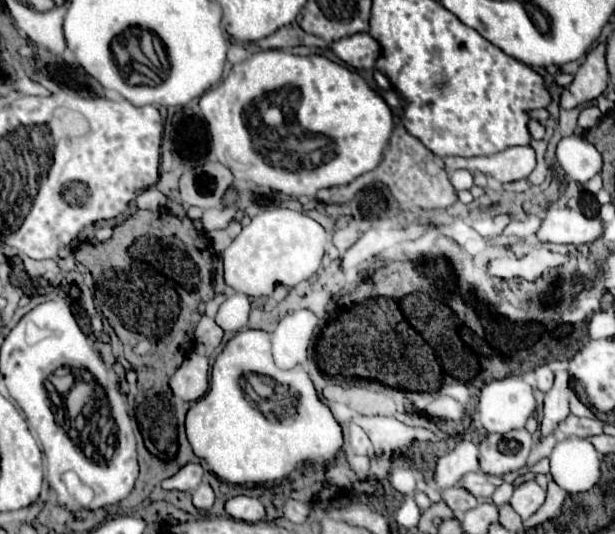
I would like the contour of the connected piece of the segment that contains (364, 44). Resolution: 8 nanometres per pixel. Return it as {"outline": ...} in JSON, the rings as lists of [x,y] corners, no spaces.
{"outline":[[[357,32],[345,38],[331,42],[331,52],[337,54],[345,64],[357,70],[373,70],[373,64],[379,56],[377,42],[367,32]]]}

